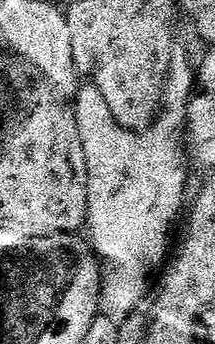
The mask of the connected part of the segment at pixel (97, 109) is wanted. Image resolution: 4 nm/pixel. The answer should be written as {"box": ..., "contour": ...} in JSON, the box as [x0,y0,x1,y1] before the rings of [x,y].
{"box":[72,80,186,320],"contour":[[[89,80],[83,81],[73,95],[72,109],[76,128],[80,132],[80,144],[84,148],[84,164],[88,176],[85,229],[90,230],[89,245],[100,259],[98,304],[107,319],[121,320],[127,317],[133,311],[130,309],[137,304],[138,297],[146,286],[150,269],[158,265],[161,267],[167,257],[168,247],[171,245],[170,225],[182,206],[182,193],[186,190],[182,142],[179,135],[177,138],[174,134],[146,134],[150,132],[125,130],[112,116],[108,104],[104,104],[104,96],[98,94],[98,90]]]}

